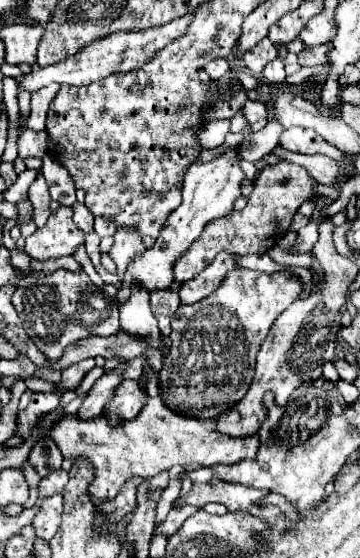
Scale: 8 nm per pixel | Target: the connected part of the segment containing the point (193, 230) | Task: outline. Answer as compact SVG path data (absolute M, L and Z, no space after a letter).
M239 146L225 150L223 154L219 154L217 158L213 158L211 162L199 162L193 164L183 178L183 202L181 206L171 212L171 216L167 218L167 228L163 228L163 232L159 234L157 242L153 248L145 250L143 256L139 256L139 260L133 260L131 266L127 268L127 274L123 276L123 286L119 288L117 300L123 302L127 298L127 292L131 290L131 286L139 284L143 288L151 290L165 290L173 284L173 272L171 266L173 262L181 256L181 252L185 252L203 232L203 228L221 216L227 216L227 212L233 210L233 202L241 196L241 182L245 180L245 172L241 168L241 156L239 156Z

